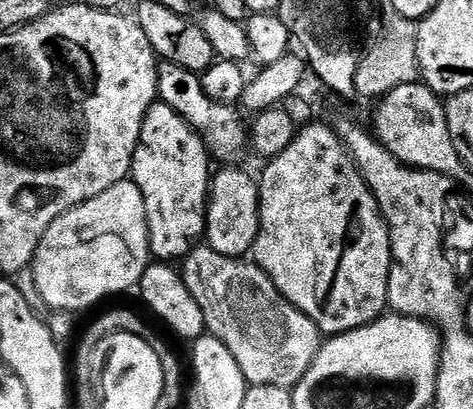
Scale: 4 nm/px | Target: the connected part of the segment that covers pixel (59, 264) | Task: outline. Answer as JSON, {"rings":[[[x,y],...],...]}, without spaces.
{"rings":[[[131,179],[115,183],[103,195],[95,195],[82,205],[76,205],[69,213],[64,213],[43,235],[37,253],[33,257],[32,270],[35,283],[39,283],[39,295],[56,309],[89,309],[100,303],[104,297],[125,293],[129,288],[140,286],[141,276],[151,264],[149,251],[149,224],[143,195]]]}

